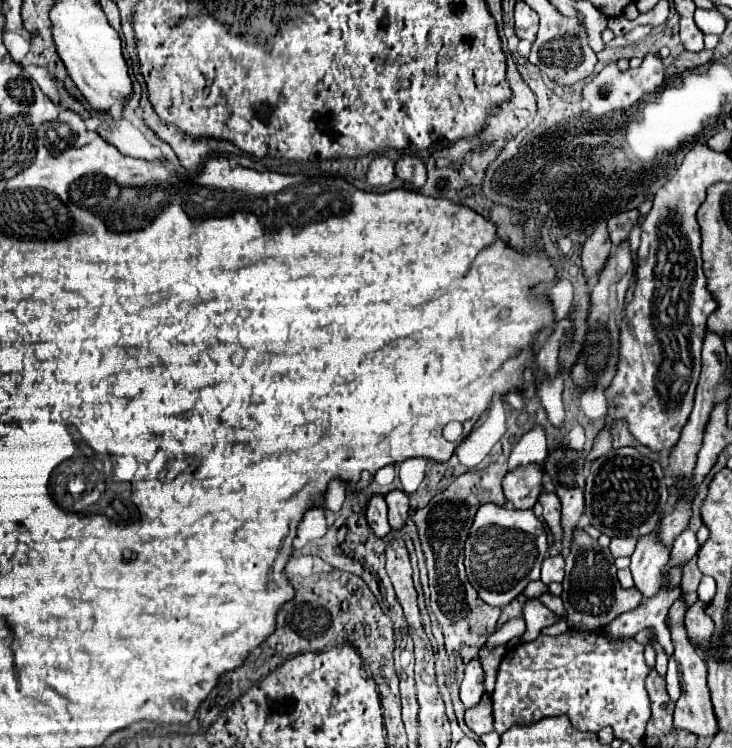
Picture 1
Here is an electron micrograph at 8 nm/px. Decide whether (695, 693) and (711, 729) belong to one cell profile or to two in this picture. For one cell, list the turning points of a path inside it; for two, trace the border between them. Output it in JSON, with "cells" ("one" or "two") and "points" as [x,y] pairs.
{"cells":"one","points":[[704,729]]}

